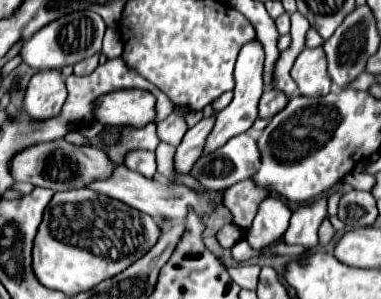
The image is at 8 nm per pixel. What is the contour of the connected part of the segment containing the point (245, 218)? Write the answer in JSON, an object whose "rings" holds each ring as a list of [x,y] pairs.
{"rings":[[[247,179],[247,181],[241,181],[241,183],[237,183],[225,191],[223,205],[227,205],[231,209],[233,221],[237,227],[249,229],[249,225],[257,213],[257,207],[265,197],[269,197],[267,191],[255,187]]]}

